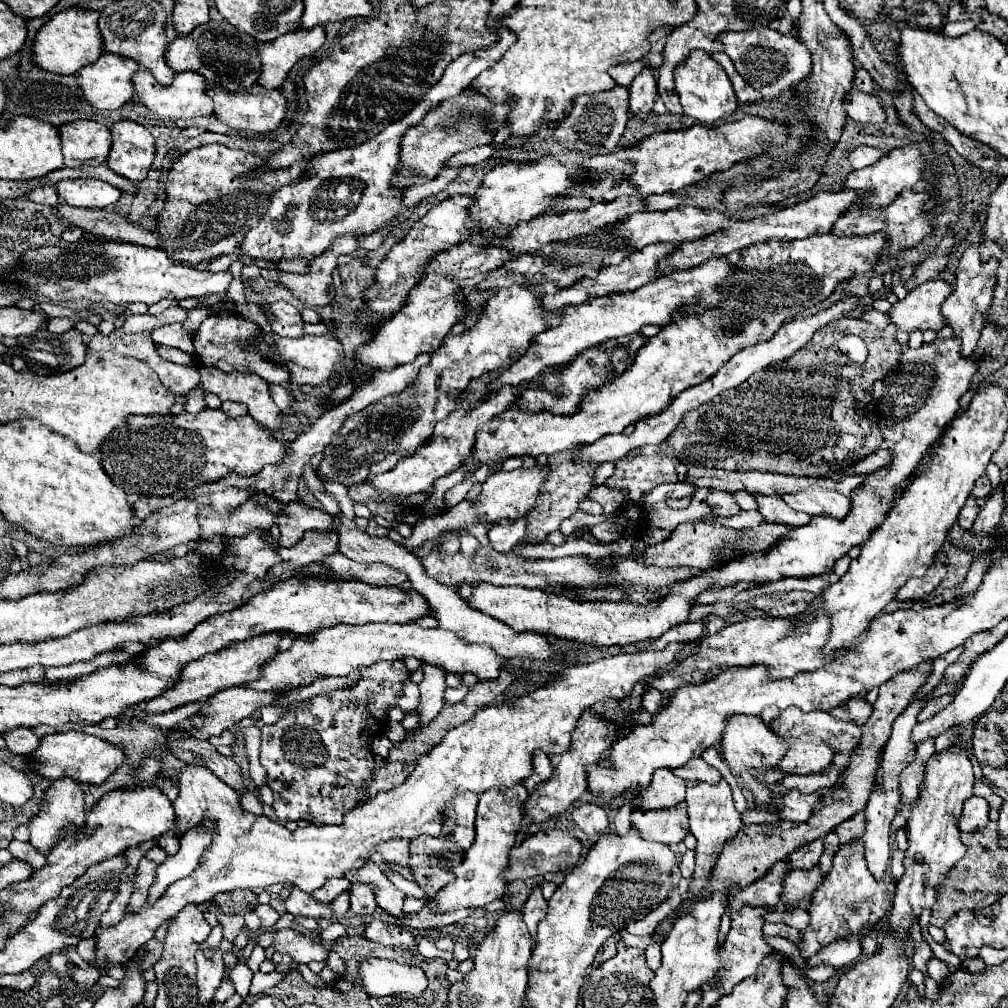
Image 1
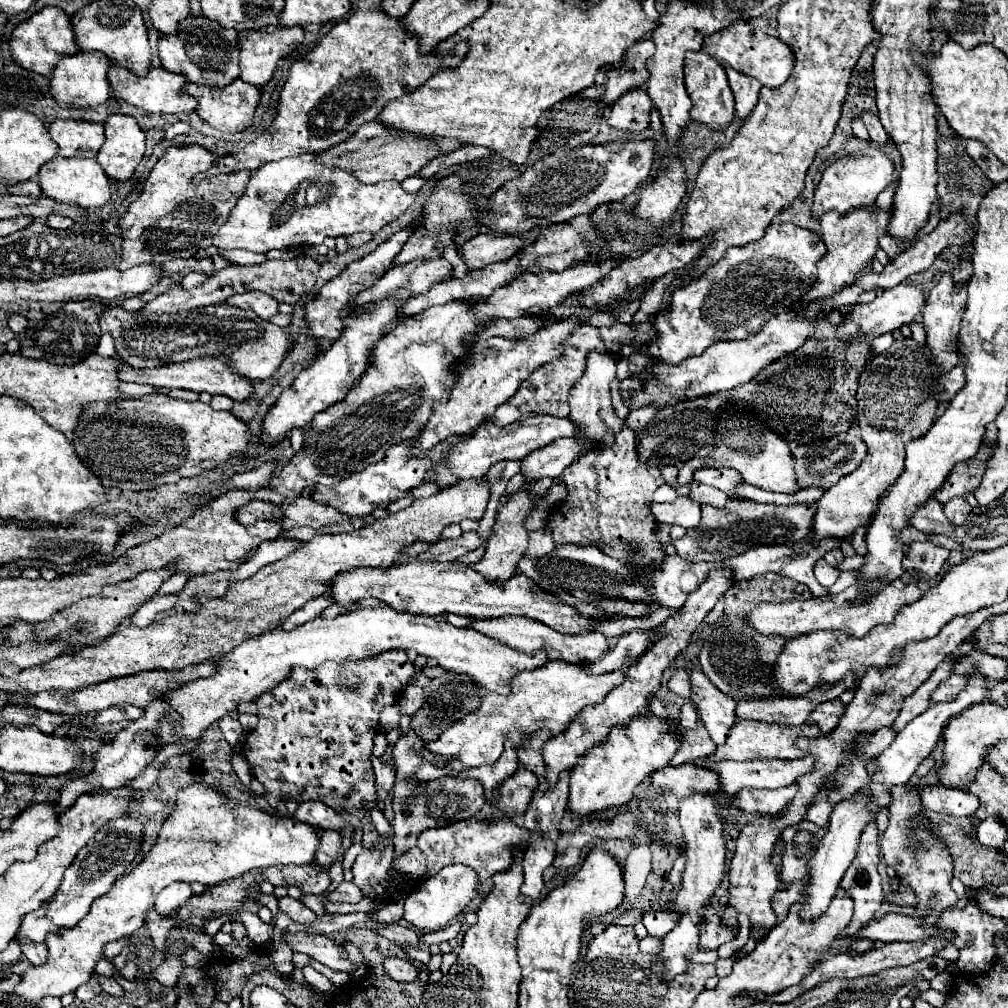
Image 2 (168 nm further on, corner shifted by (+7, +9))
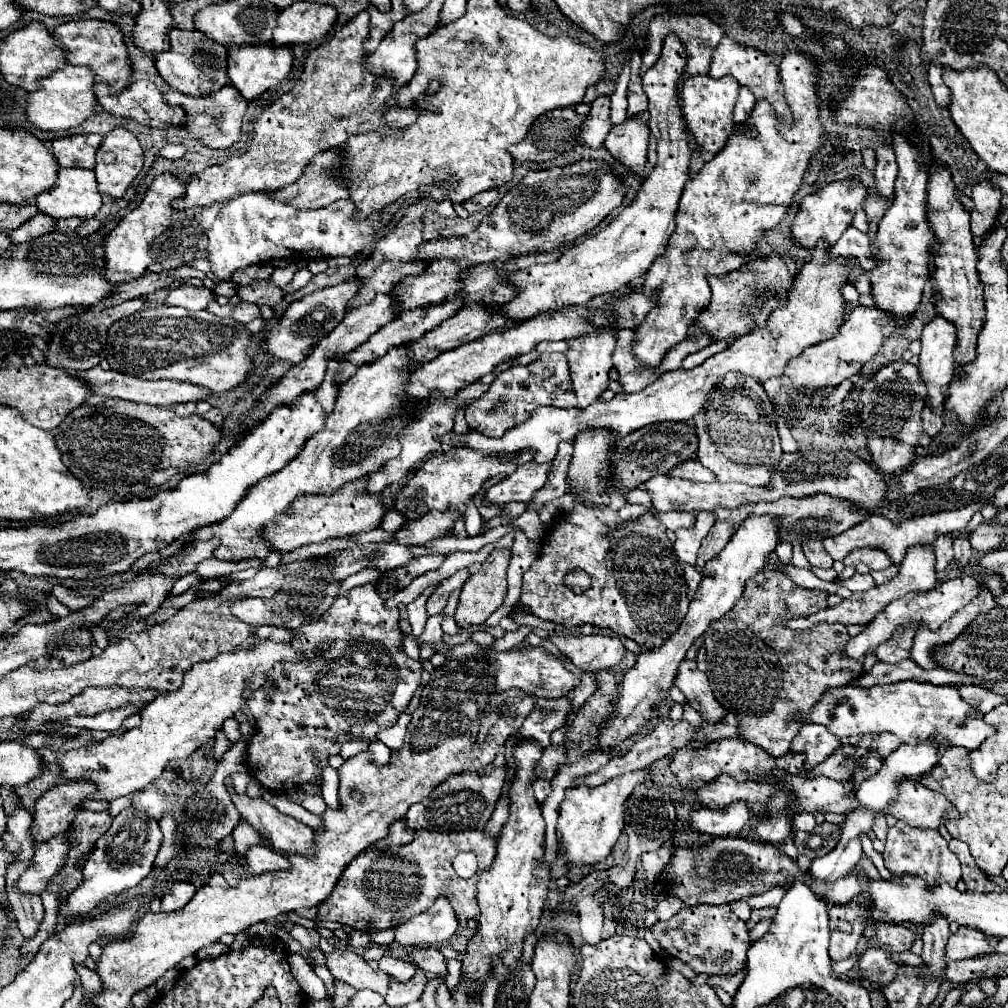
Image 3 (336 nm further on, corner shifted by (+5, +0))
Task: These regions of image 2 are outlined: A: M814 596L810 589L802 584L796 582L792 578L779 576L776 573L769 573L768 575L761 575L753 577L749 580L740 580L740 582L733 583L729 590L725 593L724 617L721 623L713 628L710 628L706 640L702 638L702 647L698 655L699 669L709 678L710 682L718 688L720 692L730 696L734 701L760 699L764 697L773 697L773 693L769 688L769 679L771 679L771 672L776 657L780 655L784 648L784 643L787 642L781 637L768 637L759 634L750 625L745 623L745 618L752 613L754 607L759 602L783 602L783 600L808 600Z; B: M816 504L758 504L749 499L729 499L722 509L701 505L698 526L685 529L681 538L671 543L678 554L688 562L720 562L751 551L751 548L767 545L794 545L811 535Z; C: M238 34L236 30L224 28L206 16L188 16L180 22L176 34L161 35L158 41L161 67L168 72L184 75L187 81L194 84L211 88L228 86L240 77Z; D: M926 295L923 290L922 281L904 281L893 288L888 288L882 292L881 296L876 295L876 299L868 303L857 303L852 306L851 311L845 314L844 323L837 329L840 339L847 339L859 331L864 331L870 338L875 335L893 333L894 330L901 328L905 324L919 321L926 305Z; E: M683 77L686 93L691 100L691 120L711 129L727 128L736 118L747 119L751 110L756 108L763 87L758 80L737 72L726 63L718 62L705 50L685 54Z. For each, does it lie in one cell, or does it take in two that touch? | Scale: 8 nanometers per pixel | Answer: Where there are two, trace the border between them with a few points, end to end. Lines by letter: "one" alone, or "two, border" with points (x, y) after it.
A: one
B: one
C: one
D: one
E: two, border (723, 63), (722, 67), (733, 95), (734, 115), (736, 117)

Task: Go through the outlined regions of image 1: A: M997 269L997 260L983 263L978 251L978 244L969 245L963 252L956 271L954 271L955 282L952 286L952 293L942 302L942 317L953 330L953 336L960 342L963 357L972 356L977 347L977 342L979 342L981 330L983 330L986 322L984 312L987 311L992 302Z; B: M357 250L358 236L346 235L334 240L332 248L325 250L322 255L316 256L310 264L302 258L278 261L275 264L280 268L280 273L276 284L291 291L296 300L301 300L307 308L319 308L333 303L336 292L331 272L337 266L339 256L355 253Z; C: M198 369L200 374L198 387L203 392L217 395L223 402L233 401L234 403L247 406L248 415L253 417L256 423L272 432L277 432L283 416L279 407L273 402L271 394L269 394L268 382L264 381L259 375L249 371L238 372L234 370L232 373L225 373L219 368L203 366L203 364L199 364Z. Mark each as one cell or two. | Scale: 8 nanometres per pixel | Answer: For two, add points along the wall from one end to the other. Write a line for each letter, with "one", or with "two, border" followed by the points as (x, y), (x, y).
A: one
B: two, border (310, 264), (303, 273), (285, 270), (280, 272)
C: one

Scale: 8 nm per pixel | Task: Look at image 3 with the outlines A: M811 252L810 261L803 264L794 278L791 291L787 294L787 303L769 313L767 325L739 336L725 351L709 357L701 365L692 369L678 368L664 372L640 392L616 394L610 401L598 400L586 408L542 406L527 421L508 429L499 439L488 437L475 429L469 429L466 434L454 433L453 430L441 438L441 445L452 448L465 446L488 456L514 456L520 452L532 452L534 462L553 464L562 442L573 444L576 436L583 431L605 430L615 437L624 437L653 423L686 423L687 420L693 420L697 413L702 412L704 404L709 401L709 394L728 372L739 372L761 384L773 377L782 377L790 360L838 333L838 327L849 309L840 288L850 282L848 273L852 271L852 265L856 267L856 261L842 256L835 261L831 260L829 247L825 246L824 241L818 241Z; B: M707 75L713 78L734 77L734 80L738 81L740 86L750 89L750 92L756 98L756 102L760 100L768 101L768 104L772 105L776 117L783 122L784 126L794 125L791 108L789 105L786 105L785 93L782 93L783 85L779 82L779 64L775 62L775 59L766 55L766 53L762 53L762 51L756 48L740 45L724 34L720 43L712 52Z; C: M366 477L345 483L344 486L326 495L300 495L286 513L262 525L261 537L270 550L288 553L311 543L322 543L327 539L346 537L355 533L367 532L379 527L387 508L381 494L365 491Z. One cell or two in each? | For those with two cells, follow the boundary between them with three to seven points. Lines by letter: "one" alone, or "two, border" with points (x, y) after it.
A: one
B: one
C: one

